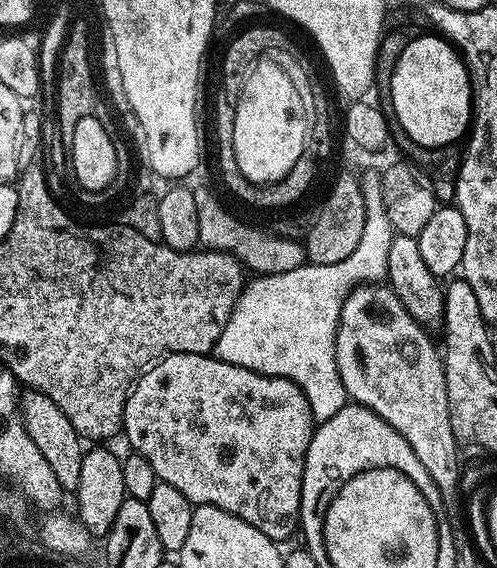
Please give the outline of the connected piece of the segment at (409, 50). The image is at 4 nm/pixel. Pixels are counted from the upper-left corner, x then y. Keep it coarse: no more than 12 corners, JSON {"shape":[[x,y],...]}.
{"shape":[[442,36],[408,40],[391,106],[413,143],[455,145],[472,122],[467,66]]}

